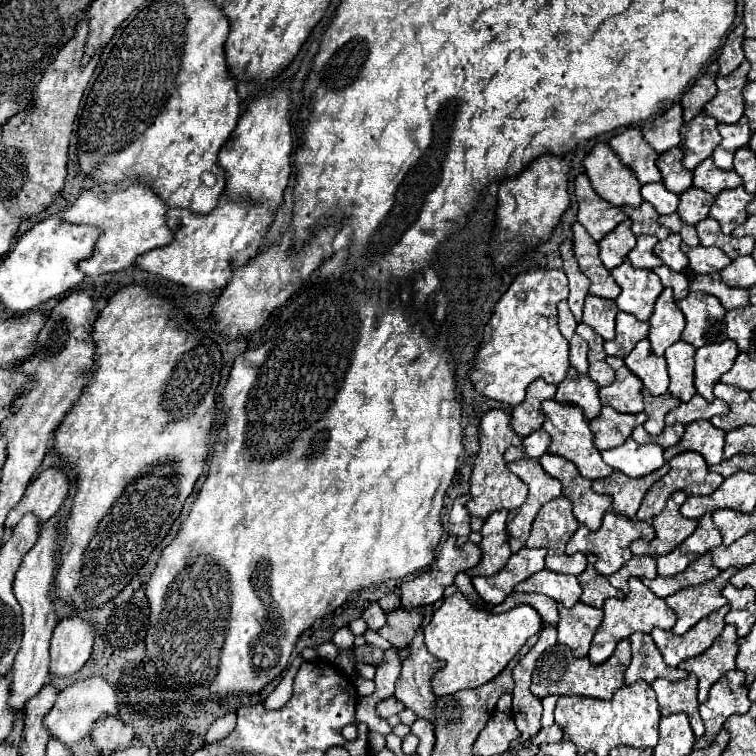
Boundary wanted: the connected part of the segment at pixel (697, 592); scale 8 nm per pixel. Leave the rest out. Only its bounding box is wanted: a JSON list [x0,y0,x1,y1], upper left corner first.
[665,567,737,635]

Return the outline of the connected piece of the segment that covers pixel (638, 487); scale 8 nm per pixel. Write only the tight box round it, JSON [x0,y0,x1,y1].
[593,465,669,519]

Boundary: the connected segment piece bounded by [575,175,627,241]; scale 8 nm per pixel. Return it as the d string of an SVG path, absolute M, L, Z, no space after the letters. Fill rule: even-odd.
M579 175L575 179L575 197L579 203L577 221L595 241L607 237L619 223L627 219L619 207L611 207L609 203L601 201L601 197L593 191L587 175Z

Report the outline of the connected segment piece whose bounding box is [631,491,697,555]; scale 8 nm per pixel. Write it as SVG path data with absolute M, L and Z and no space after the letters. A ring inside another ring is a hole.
M683 491L673 493L669 497L665 509L653 517L655 527L655 539L653 541L633 541L631 551L633 555L665 555L673 551L677 545L681 545L697 527L695 519L685 519L679 513L681 499L685 501L687 495Z

